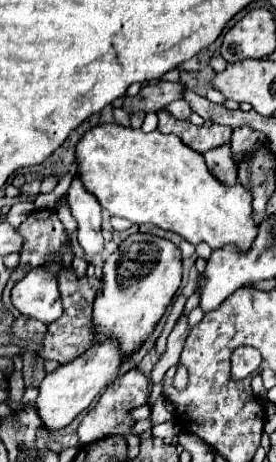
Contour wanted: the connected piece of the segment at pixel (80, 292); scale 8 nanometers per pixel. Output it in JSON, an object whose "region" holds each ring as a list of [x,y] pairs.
{"region":[[[61,271],[59,275],[59,291],[63,293],[63,315],[49,325],[47,337],[43,341],[41,357],[43,359],[55,359],[61,365],[71,363],[75,357],[79,357],[89,345],[95,341],[95,325],[93,325],[93,301],[97,295],[97,289],[101,287],[99,281],[87,281],[87,279],[77,279],[73,271],[67,275]]]}

